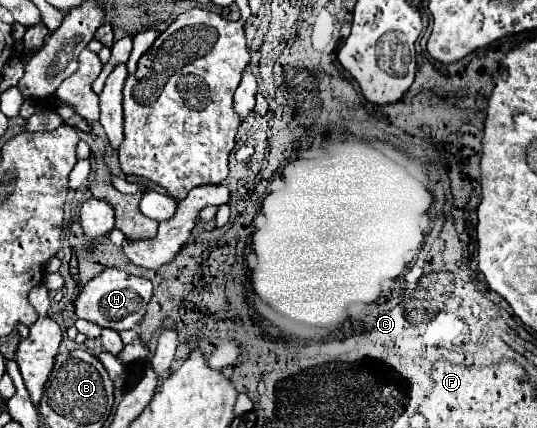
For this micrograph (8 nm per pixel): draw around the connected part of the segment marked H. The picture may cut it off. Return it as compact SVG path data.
M107 268L89 280L75 298L75 314L83 320L95 322L101 328L113 328L117 332L131 330L145 316L147 304L153 296L153 284L147 278L131 276L125 270Z

